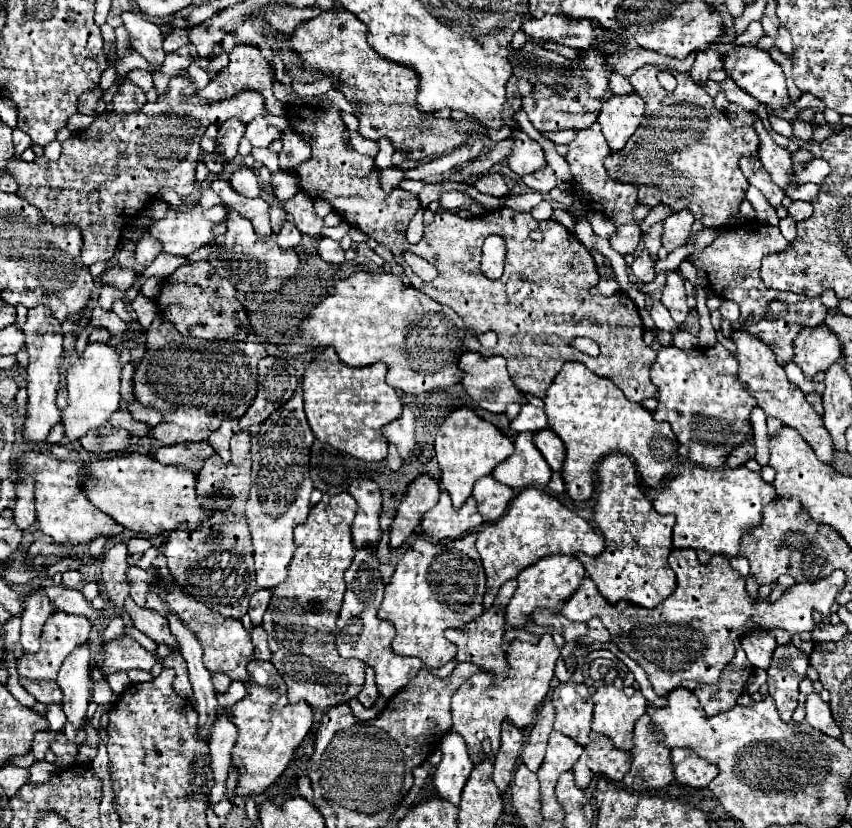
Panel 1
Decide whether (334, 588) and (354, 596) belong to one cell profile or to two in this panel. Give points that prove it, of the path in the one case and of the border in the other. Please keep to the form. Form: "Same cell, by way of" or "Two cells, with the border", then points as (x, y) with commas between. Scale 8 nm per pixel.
Two cells, with the border (337, 619), (346, 591), (344, 574), (345, 571), (350, 567), (350, 564), (352, 563), (353, 557), (355, 556), (356, 548)

